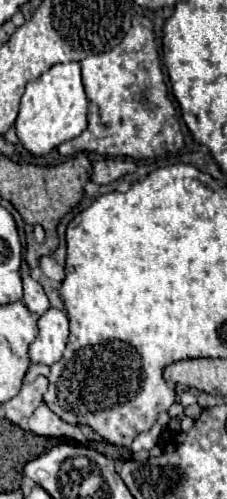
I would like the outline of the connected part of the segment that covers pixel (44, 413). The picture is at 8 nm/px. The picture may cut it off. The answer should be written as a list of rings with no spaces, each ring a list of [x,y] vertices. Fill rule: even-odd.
[[[44,403],[32,413],[32,417],[30,417],[28,423],[30,423],[30,431],[34,435],[42,435],[42,437],[66,437],[66,439],[78,441],[78,443],[86,441],[82,429],[78,425],[70,425],[70,423],[62,421]]]

